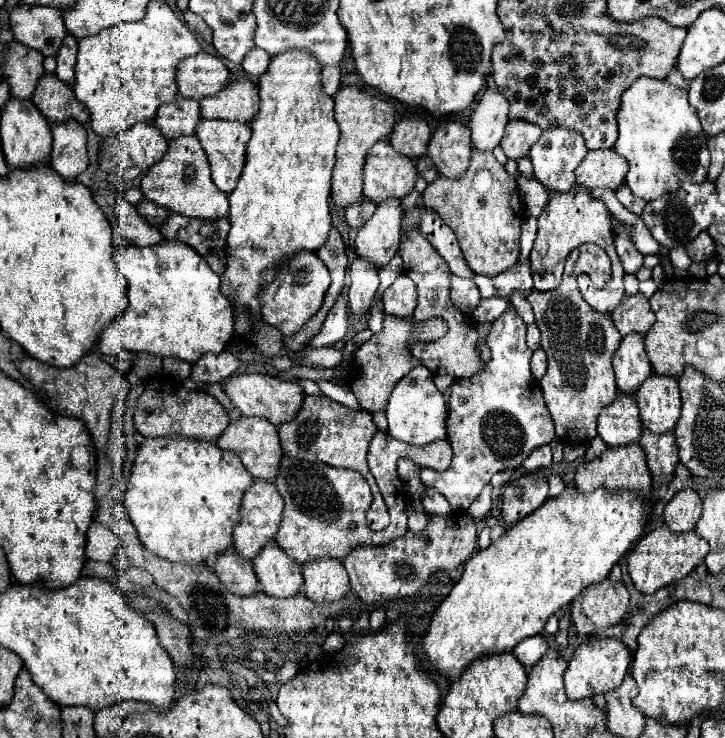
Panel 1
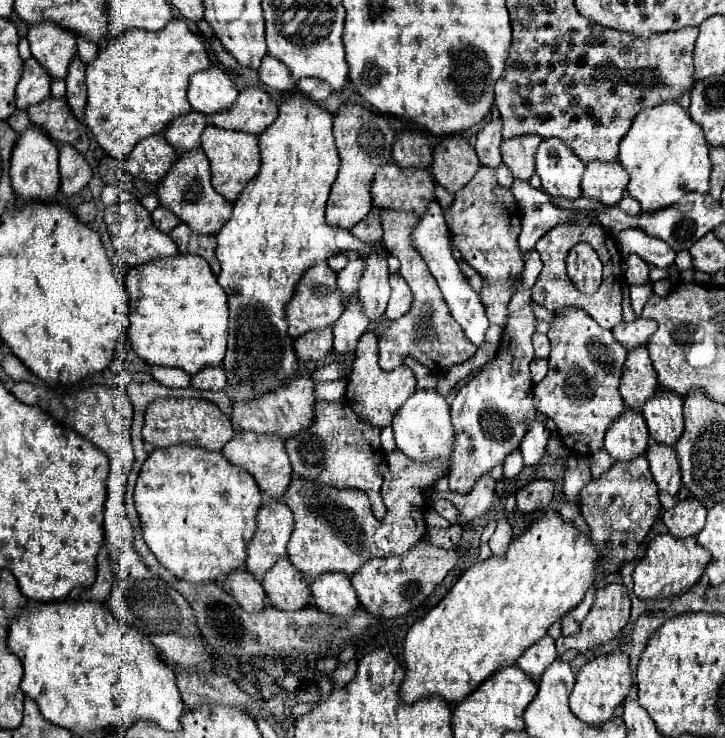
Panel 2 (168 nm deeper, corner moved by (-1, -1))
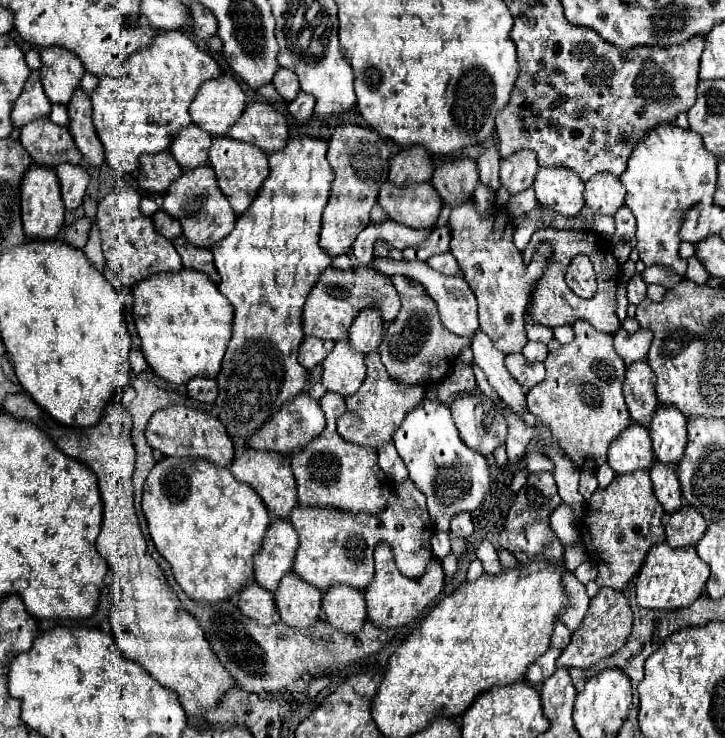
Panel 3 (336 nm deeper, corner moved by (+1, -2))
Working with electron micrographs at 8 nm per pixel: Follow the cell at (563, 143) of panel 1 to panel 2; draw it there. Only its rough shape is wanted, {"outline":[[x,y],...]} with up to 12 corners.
{"outline":[[557,138],[537,150],[541,188],[581,198],[585,164]]}

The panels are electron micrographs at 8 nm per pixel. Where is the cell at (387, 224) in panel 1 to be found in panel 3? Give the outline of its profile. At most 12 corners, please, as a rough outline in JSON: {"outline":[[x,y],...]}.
{"outline":[[377,305],[359,313],[349,341],[361,353],[375,351],[383,339]]}

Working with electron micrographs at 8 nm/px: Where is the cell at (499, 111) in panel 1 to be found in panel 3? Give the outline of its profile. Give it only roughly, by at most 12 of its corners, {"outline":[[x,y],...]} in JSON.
{"outline":[[497,147],[477,159],[481,183],[499,189]]}

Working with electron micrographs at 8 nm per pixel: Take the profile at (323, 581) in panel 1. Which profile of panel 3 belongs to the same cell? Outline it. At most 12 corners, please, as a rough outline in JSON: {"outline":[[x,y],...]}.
{"outline":[[331,587],[323,593],[325,619],[345,633],[367,619],[363,591]]}

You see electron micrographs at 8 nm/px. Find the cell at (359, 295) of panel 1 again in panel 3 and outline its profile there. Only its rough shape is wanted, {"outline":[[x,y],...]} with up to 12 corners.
{"outline":[[347,339],[323,361],[321,383],[343,397],[365,379],[365,361]]}

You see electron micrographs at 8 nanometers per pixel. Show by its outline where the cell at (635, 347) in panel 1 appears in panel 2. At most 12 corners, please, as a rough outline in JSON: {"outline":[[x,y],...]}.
{"outline":[[645,346],[627,354],[621,396],[641,412],[657,392],[657,372]]}

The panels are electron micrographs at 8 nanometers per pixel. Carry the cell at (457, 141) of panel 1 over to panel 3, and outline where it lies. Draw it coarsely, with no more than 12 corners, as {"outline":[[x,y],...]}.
{"outline":[[443,157],[431,183],[451,207],[473,197],[469,157]]}

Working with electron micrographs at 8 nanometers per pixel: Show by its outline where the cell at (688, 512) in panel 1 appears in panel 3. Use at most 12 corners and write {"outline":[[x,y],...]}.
{"outline":[[695,507],[669,515],[665,541],[697,545],[707,523]]}

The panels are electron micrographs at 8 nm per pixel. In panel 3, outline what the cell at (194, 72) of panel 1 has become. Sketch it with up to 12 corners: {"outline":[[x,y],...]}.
{"outline":[[233,75],[199,87],[189,115],[227,135],[247,97]]}

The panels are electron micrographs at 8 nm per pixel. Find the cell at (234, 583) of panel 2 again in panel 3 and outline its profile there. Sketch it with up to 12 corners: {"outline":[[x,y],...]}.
{"outline":[[255,581],[239,591],[237,607],[261,625],[273,623],[273,593]]}

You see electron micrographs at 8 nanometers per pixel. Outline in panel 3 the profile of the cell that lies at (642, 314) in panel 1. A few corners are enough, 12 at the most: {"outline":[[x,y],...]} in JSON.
{"outline":[[621,327],[615,351],[627,365],[645,359],[653,333]]}

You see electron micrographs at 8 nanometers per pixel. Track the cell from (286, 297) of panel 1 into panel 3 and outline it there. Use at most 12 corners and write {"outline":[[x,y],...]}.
{"outline":[[327,267],[301,315],[303,333],[347,339],[363,307],[387,323],[401,303],[373,267]]}

